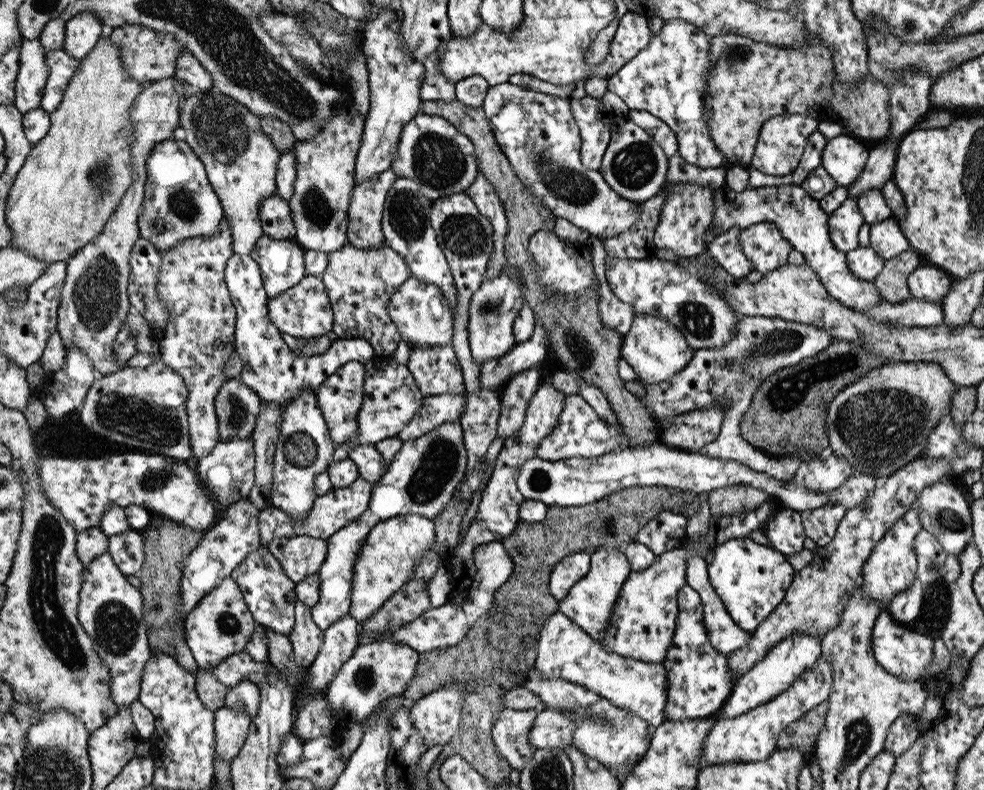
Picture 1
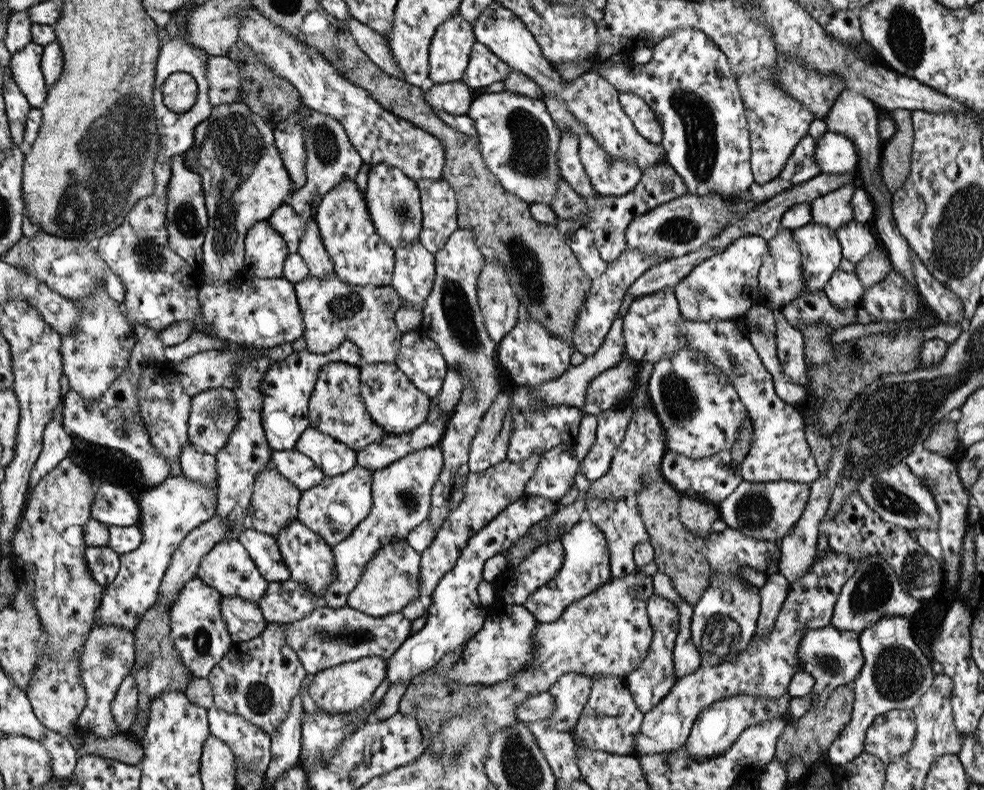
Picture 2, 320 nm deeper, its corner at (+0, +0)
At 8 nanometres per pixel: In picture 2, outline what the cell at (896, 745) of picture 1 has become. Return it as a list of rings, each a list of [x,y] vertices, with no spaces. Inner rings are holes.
[[[887,616],[859,634],[864,665],[854,679],[855,701],[850,722],[827,749],[827,758],[833,767],[852,762],[863,753],[866,729],[876,715],[892,709],[913,709],[933,683],[936,675],[933,666],[914,641],[910,624],[906,616]]]

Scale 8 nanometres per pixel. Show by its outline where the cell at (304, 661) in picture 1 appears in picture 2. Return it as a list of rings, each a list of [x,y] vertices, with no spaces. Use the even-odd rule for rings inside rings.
[[[267,623],[267,628],[259,637],[253,638],[251,641],[233,643],[228,654],[212,668],[207,676],[213,688],[214,707],[226,710],[230,714],[239,714],[270,735],[288,716],[293,698],[300,693],[300,688],[309,676],[294,649],[288,647],[285,641],[286,629],[287,624]]]

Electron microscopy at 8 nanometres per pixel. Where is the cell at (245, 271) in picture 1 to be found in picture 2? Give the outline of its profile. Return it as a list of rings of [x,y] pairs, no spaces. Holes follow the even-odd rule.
[[[344,341],[336,350],[328,354],[316,354],[302,350],[290,354],[282,362],[272,366],[263,376],[262,391],[265,394],[262,410],[262,426],[266,431],[267,441],[274,451],[293,450],[300,435],[310,427],[308,418],[309,398],[314,390],[319,372],[332,362],[345,362],[357,365],[361,359],[357,344]]]

